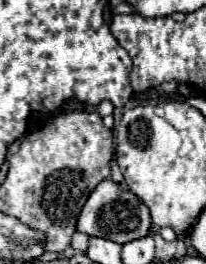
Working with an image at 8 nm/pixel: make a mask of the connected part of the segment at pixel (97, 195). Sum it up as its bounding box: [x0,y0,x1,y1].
[76,179,150,245]

